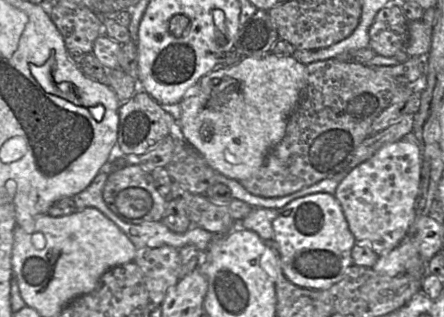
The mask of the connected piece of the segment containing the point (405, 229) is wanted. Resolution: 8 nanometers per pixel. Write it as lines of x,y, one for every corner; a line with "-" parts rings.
412,132
401,140
382,146
371,158
356,166
334,193
356,242
368,245
379,257
393,250
407,235
415,219
420,182
421,151

